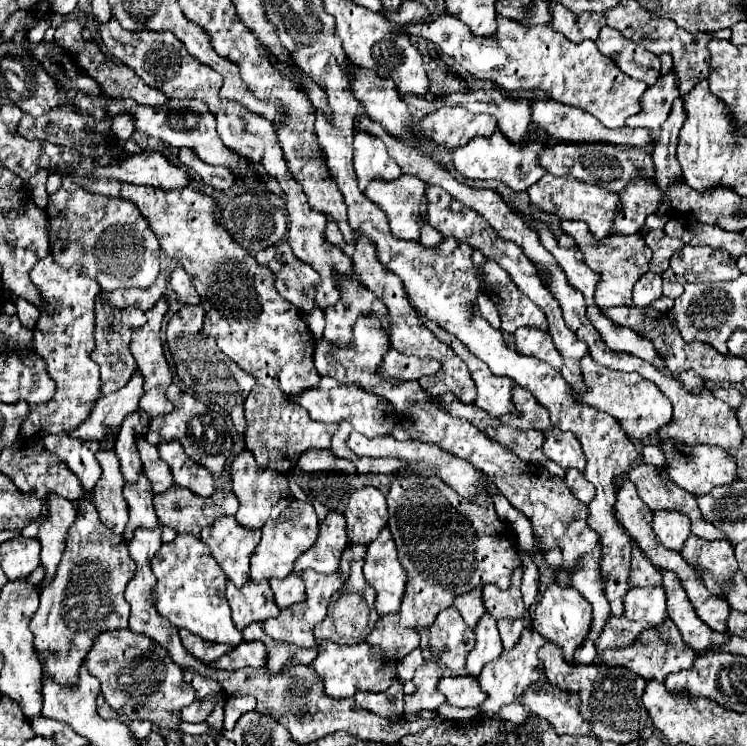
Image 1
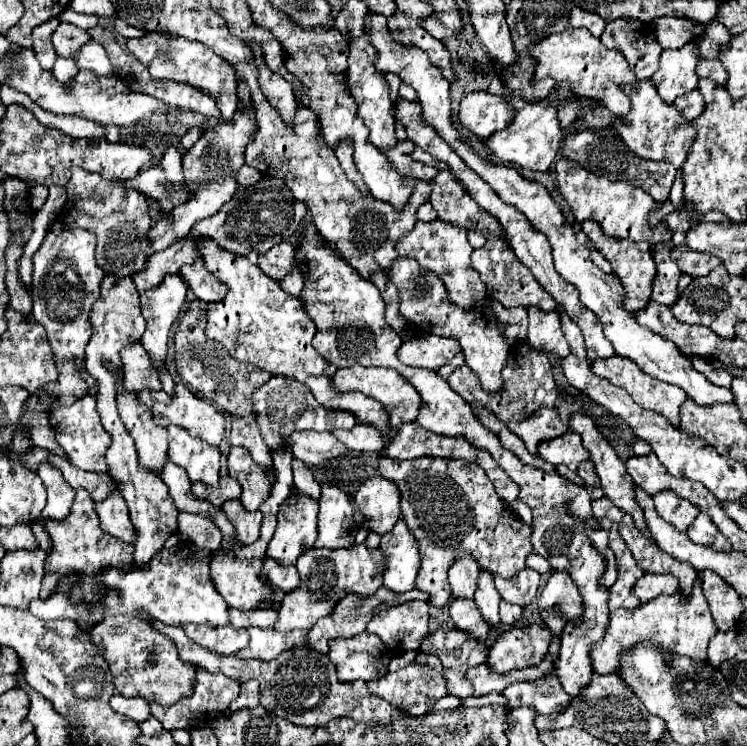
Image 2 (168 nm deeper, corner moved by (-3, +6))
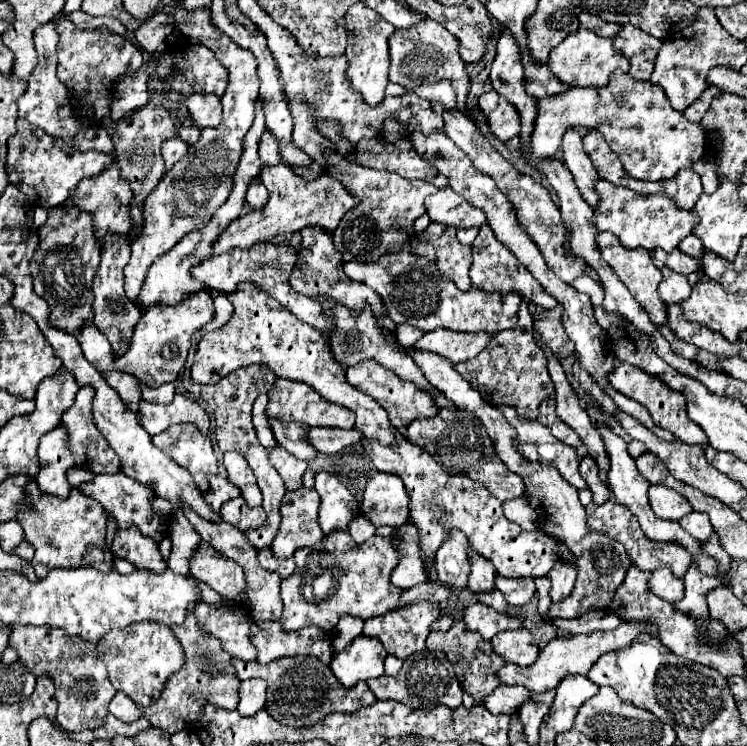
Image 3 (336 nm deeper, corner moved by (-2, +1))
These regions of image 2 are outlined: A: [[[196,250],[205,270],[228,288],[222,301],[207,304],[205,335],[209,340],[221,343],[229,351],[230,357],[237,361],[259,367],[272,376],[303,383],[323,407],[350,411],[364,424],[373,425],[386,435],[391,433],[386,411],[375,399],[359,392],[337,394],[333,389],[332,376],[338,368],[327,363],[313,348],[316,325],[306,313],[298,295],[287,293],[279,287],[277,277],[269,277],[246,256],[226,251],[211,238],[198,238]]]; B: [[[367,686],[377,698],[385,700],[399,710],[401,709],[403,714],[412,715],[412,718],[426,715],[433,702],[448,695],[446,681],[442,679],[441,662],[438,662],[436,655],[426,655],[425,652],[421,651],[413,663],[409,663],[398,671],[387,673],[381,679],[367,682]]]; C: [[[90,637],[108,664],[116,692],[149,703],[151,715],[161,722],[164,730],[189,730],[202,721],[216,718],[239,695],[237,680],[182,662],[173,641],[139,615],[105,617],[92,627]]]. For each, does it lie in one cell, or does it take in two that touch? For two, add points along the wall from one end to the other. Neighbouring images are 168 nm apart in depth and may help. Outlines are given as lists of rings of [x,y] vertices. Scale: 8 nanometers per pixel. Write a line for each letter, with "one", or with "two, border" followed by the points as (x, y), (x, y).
A: one
B: one
C: two, border (196, 668), (195, 685), (191, 694), (169, 706), (163, 706), (159, 703), (150, 704)

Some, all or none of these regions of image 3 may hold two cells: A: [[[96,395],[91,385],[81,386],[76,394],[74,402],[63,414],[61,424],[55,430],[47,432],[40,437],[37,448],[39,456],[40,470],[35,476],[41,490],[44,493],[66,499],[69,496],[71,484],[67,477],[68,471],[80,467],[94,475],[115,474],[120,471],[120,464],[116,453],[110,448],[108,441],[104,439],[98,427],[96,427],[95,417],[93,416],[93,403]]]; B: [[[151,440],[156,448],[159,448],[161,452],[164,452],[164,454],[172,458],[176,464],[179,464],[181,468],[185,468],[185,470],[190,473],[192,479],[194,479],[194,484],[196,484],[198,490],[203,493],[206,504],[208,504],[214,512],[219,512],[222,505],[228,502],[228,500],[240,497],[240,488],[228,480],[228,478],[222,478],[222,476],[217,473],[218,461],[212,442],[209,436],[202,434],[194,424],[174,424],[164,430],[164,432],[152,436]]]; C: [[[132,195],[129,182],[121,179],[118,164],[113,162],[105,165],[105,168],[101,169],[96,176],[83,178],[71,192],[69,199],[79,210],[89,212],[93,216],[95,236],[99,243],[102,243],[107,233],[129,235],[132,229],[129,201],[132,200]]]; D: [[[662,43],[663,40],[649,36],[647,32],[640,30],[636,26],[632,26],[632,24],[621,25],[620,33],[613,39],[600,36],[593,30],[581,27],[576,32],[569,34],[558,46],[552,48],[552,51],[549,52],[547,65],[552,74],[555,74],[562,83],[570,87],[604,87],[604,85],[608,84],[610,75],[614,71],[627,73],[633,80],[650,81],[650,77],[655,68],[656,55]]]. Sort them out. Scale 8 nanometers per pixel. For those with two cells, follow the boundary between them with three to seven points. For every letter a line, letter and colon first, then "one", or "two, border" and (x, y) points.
A: two, border (61, 424), (66, 428), (67, 442), (77, 466)
B: two, border (217, 473), (213, 473), (207, 478), (208, 489), (203, 493)
C: one
D: two, border (613, 39), (612, 44), (629, 62), (627, 73)

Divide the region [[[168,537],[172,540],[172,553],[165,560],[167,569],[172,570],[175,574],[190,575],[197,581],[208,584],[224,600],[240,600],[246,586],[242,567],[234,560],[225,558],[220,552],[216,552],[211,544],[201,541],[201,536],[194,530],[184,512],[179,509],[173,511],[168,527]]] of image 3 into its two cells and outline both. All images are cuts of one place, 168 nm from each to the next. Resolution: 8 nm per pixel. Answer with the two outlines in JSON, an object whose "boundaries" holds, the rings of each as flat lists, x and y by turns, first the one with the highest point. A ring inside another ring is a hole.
{"boundaries":[[[179,509,173,511,168,537,172,540,172,553,165,560,167,569,175,574,189,575,189,561,201,541,201,536]],[[203,541,190,558,189,575,208,584,224,600,240,600,246,586,242,567]]]}

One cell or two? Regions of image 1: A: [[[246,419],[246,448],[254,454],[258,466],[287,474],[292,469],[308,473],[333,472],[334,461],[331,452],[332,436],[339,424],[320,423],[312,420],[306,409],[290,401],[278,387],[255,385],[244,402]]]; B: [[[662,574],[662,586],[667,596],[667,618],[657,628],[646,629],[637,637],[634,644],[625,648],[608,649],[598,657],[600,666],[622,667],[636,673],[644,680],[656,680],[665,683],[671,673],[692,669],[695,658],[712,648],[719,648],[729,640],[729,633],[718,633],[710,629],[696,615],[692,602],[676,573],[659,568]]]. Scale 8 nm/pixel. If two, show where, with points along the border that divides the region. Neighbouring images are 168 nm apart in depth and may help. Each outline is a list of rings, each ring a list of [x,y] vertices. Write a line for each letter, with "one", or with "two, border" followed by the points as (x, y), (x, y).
A: two, border (330, 448), (308, 448), (297, 459), (297, 468)
B: two, border (667, 618), (678, 629), (681, 638), (698, 654)

